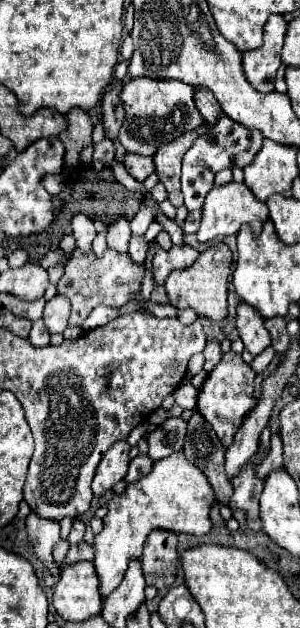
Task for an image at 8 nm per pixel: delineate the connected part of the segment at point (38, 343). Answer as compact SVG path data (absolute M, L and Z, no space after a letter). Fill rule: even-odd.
M42 318L33 322L29 333L29 340L36 347L43 347L50 344L50 334L47 332Z

